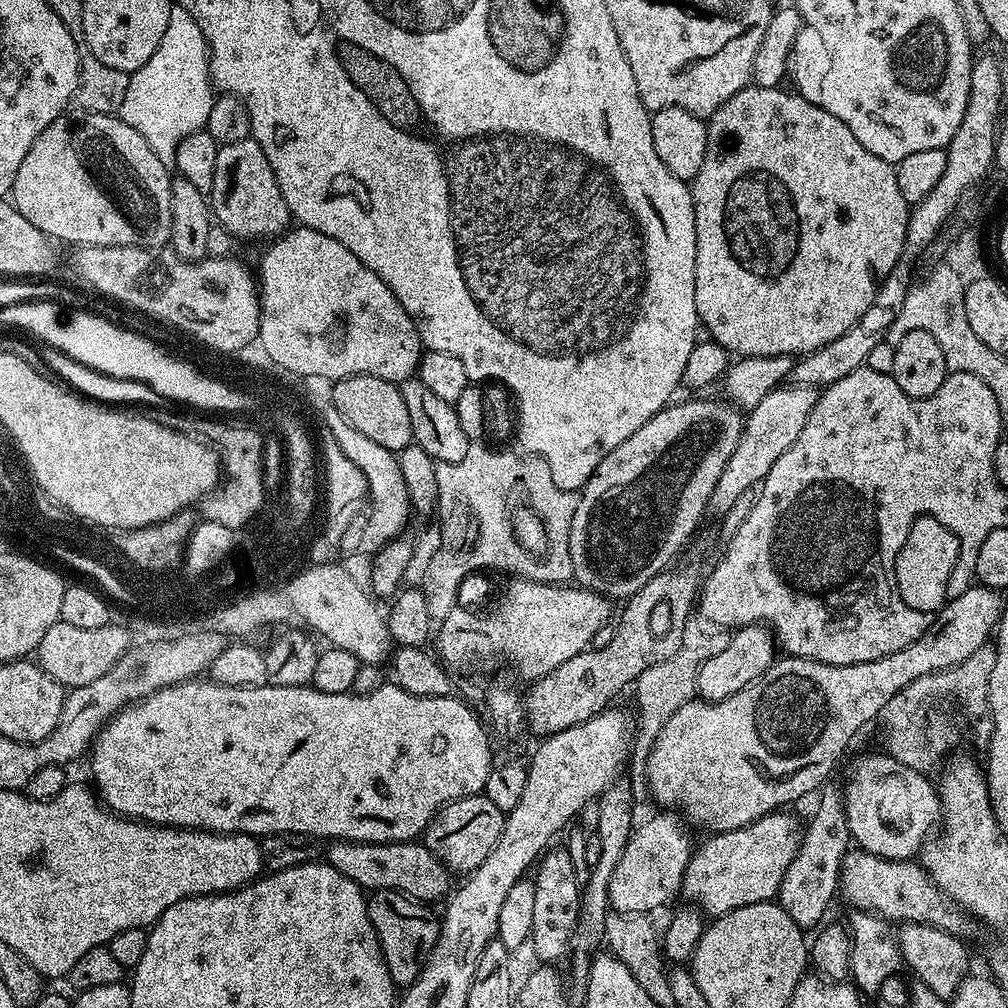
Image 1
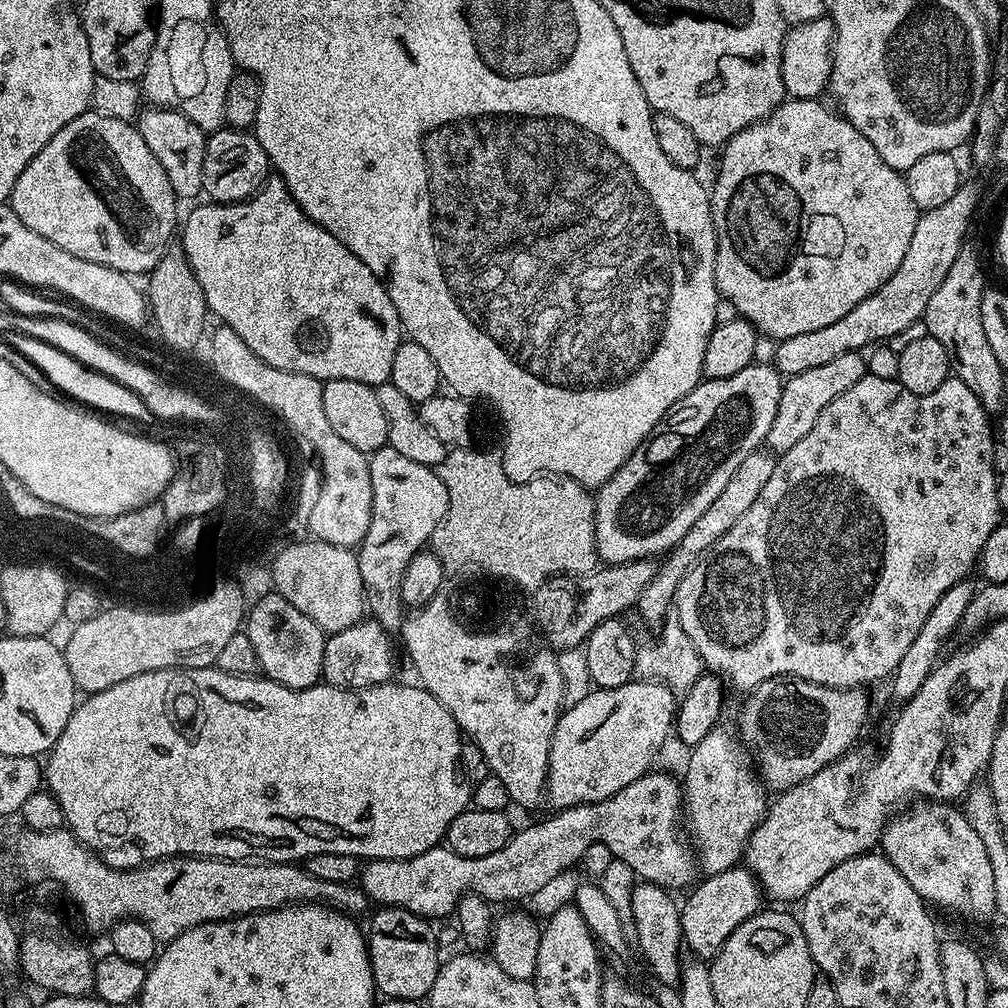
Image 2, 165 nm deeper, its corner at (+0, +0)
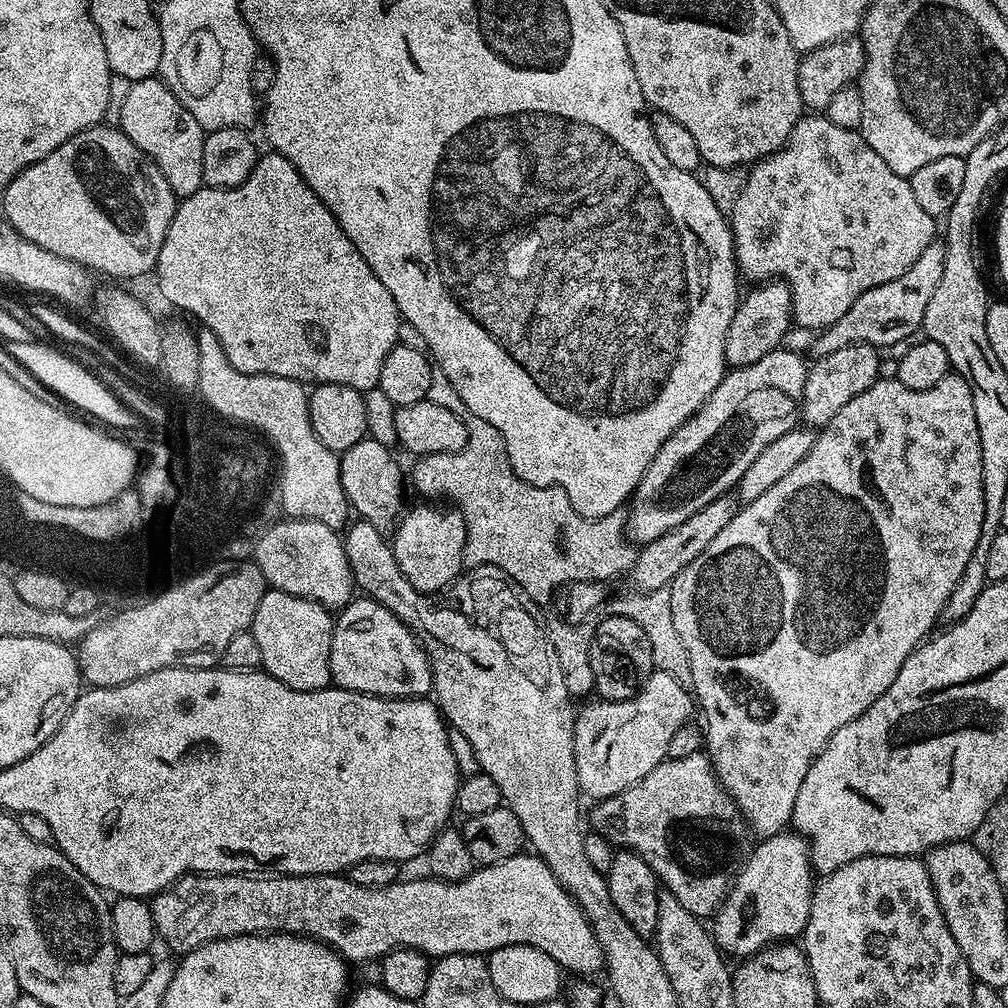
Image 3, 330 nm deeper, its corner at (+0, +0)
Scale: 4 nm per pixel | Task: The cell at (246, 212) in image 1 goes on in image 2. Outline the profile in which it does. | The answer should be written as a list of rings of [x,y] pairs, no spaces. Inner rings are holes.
[[[221,127],[204,141],[204,192],[217,204],[236,204],[248,200],[270,175],[266,150],[251,131]]]

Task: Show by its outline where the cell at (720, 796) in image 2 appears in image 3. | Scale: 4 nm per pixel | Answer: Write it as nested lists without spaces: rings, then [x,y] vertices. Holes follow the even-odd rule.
[[[949,374],[942,378],[942,382],[938,382],[938,386],[930,386],[930,390],[910,390],[906,386],[902,386],[902,382],[898,379],[879,379],[872,383],[870,390],[862,390],[862,394],[858,394],[858,398],[850,398],[850,402],[846,402],[846,406],[842,406],[842,410],[838,410],[838,414],[834,414],[834,418],[830,418],[830,422],[819,429],[810,454],[806,454],[806,458],[802,458],[802,462],[798,462],[798,466],[794,466],[794,470],[790,470],[790,474],[784,475],[775,486],[770,486],[770,490],[766,490],[766,494],[762,494],[762,498],[754,498],[754,502],[744,504],[737,511],[736,517],[718,533],[718,538],[714,538],[714,542],[710,542],[710,546],[706,546],[706,550],[702,550],[702,554],[698,554],[698,558],[694,558],[694,562],[690,562],[690,566],[686,566],[686,570],[682,570],[676,575],[676,579],[670,585],[672,594],[670,610],[674,618],[674,630],[678,630],[678,638],[682,638],[682,646],[686,646],[686,654],[690,658],[690,674],[692,675],[690,688],[694,693],[695,703],[698,705],[699,711],[700,708],[704,711],[702,735],[706,745],[706,755],[712,761],[716,775],[724,788],[735,797],[740,811],[750,821],[751,827],[757,833],[760,831],[761,837],[777,836],[791,825],[794,801],[798,799],[802,778],[806,778],[806,770],[810,770],[814,758],[818,758],[818,754],[822,754],[828,739],[838,730],[842,730],[842,726],[846,726],[846,722],[854,722],[854,718],[858,718],[858,714],[867,710],[879,696],[886,694],[890,682],[894,682],[894,678],[898,678],[898,670],[902,670],[902,662],[906,662],[906,658],[910,658],[912,651],[929,639],[930,633],[937,627],[937,625],[935,626],[936,619],[939,621],[943,617],[946,602],[950,598],[950,594],[954,594],[954,586],[958,586],[958,578],[962,578],[962,570],[966,570],[966,562],[970,562],[970,554],[974,554],[974,546],[978,546],[978,538],[982,534],[983,517],[982,450],[978,438],[978,418],[974,418],[974,398],[970,394],[970,386],[967,382],[961,376]]]

